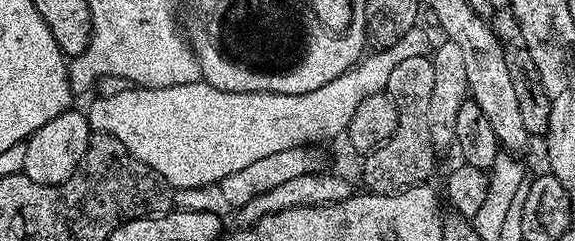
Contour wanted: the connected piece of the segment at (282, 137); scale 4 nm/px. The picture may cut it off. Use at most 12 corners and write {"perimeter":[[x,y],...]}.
{"perimeter":[[411,29],[304,94],[123,88],[85,113],[171,187],[346,135]]}

